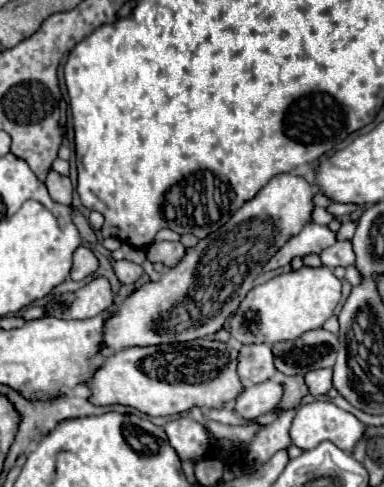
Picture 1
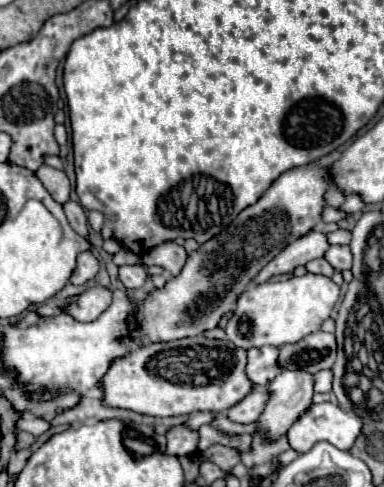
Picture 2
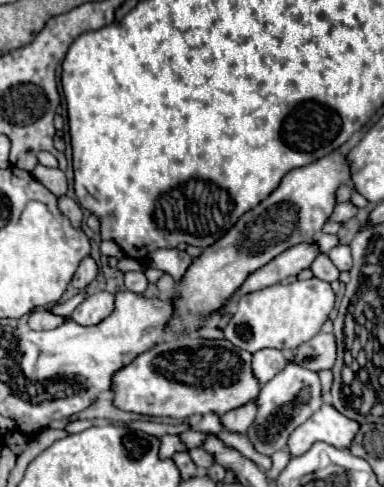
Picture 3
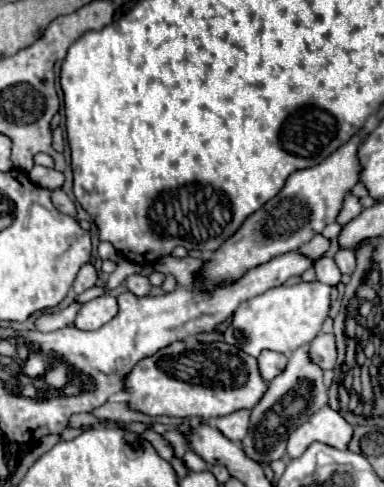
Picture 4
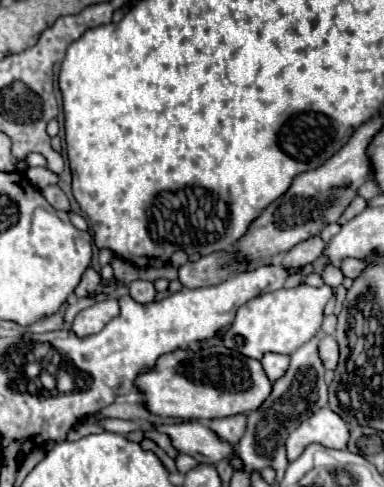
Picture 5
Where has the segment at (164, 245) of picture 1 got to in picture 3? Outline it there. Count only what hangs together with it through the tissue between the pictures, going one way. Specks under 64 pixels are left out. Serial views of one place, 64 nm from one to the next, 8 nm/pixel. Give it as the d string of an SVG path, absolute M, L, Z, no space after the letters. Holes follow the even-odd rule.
M160 248L160 252L152 252L150 258L146 260L146 266L158 268L166 274L170 274L174 280L180 280L190 266L192 258L178 248Z

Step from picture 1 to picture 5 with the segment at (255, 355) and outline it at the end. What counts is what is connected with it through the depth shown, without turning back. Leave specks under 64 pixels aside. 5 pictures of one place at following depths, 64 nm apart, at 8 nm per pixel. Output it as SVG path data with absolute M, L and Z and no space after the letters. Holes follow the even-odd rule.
M266 352L262 356L262 368L266 372L266 376L274 382L278 378L284 376L284 372L288 370L288 364L290 364L290 358L284 356L284 354L274 354L274 352Z

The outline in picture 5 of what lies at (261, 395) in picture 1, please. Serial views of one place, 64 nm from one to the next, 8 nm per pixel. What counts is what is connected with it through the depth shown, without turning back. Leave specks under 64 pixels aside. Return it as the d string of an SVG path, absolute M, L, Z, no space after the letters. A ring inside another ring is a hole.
M246 414L240 416L228 416L228 418L216 418L210 422L210 428L226 442L230 442L232 446L238 444L238 440L244 434L246 428Z

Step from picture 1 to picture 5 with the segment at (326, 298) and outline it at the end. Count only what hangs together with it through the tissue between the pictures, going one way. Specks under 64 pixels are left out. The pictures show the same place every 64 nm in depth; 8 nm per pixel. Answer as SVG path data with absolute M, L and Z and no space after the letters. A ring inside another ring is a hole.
M300 284L296 288L280 288L256 296L248 300L248 304L238 308L234 322L224 334L224 346L256 360L260 360L264 352L292 354L320 332L324 320L324 306L330 298L332 298L330 286L312 288L308 284Z

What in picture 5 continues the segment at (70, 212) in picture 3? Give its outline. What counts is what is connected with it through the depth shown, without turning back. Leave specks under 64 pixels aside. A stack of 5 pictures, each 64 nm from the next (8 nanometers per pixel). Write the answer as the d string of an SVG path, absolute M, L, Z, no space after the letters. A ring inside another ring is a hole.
M48 186L42 190L44 198L56 208L56 210L64 210L64 212L70 212L70 202L66 198L66 194L58 188L58 186Z

